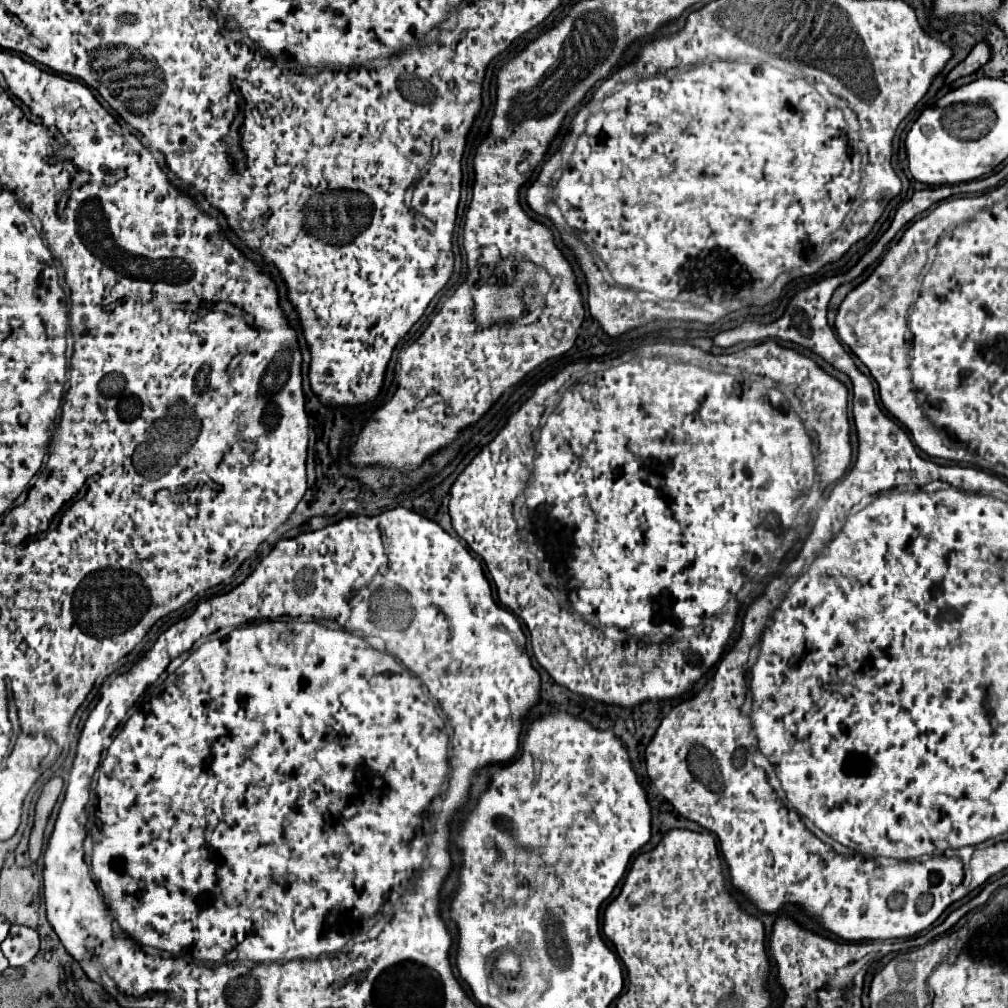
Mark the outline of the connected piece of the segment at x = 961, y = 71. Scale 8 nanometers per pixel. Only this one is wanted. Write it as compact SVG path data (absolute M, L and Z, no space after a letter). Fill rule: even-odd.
M981 41L981 43L977 43L977 45L969 51L969 55L967 55L955 69L951 69L951 73L945 77L945 81L951 83L951 81L955 81L955 79L959 79L959 77L963 77L963 75L973 73L973 71L977 71L985 61L989 61L989 45Z

